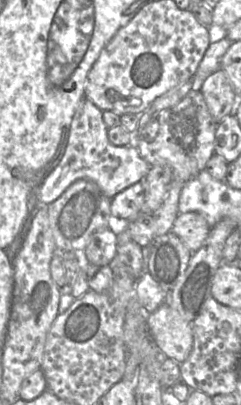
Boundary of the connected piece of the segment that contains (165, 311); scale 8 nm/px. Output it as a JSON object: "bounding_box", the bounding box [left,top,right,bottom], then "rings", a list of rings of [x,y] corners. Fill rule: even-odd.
{"bounding_box":[148,302,193,363],"rings":[[[164,302],[148,316],[149,333],[168,358],[183,363],[193,348],[192,322]]]}

